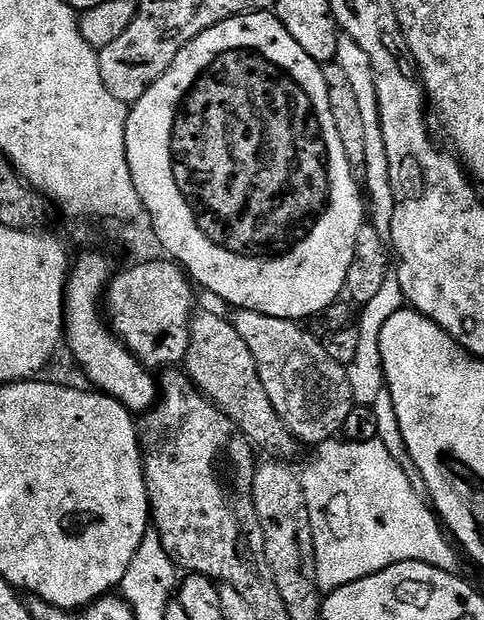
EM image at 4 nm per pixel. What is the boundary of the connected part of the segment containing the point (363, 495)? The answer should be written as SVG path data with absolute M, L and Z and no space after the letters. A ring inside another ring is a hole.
M378 439L341 440L323 441L316 446L314 453L317 454L310 459L305 473L303 469L300 474L315 539L317 586L322 594L328 595L347 583L355 583L404 561L418 561L436 569L454 570L462 554L447 536L442 522L427 504L426 498L417 494L417 489L413 486L412 479L405 474L404 467L393 458L396 457L394 450L385 447Z

